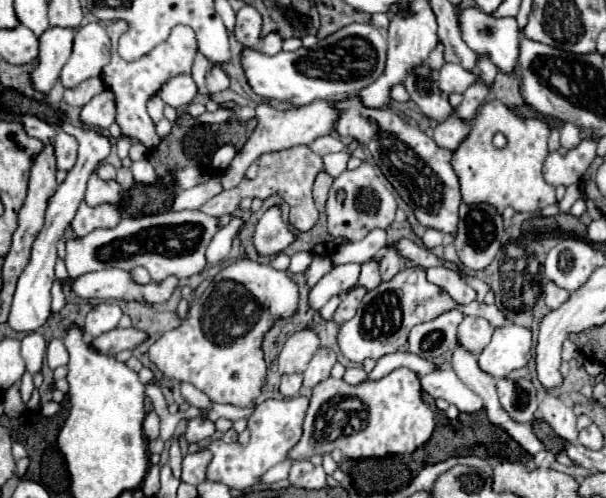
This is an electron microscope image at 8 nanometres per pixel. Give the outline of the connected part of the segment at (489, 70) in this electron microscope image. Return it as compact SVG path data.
M479 58L477 68L479 68L481 76L483 76L483 82L491 88L491 86L493 86L493 82L495 82L495 76L497 76L495 64L493 64L493 62L487 62L487 58Z

